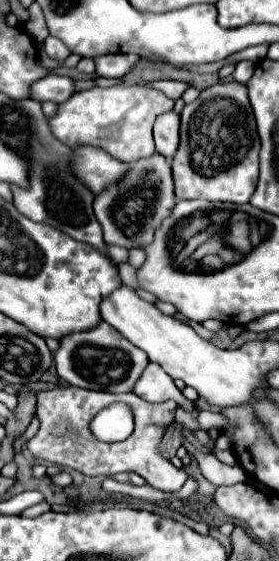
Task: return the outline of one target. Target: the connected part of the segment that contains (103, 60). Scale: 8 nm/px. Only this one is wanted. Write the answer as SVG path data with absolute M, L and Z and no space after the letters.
M106 54L106 56L96 56L92 60L96 64L96 74L98 76L120 78L140 60L140 56L134 56L134 54Z

